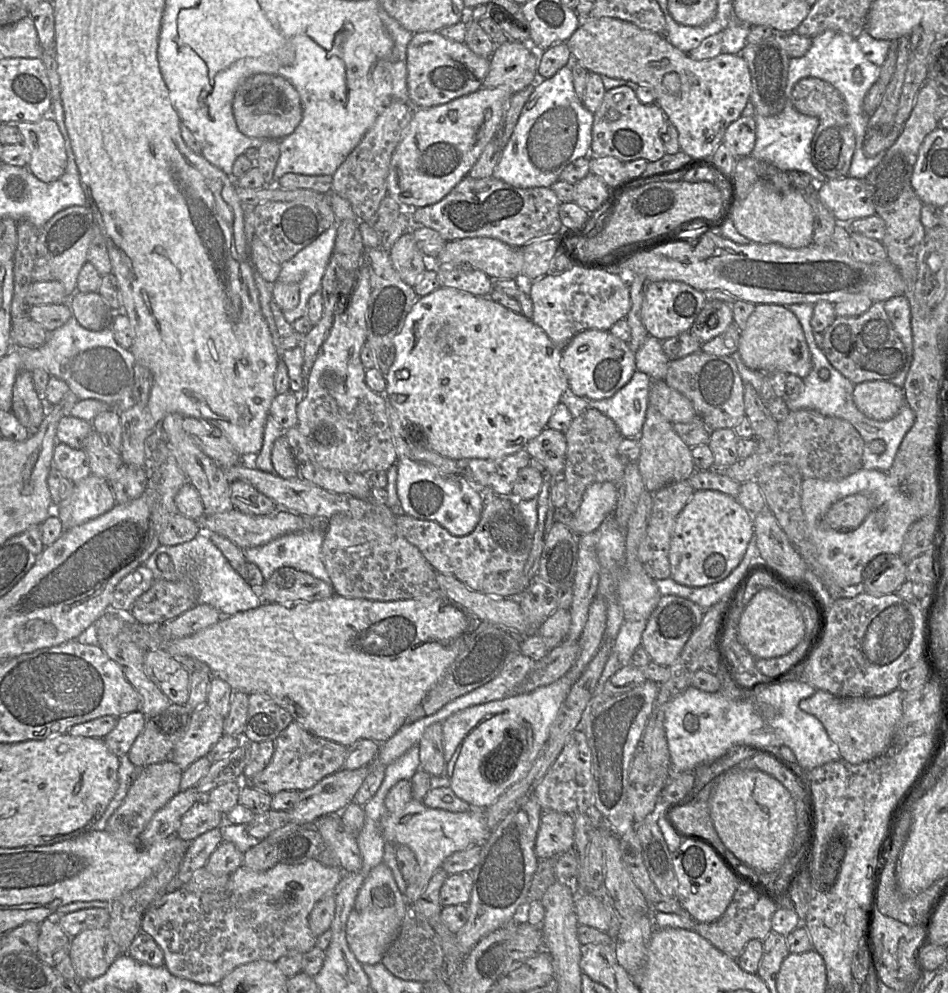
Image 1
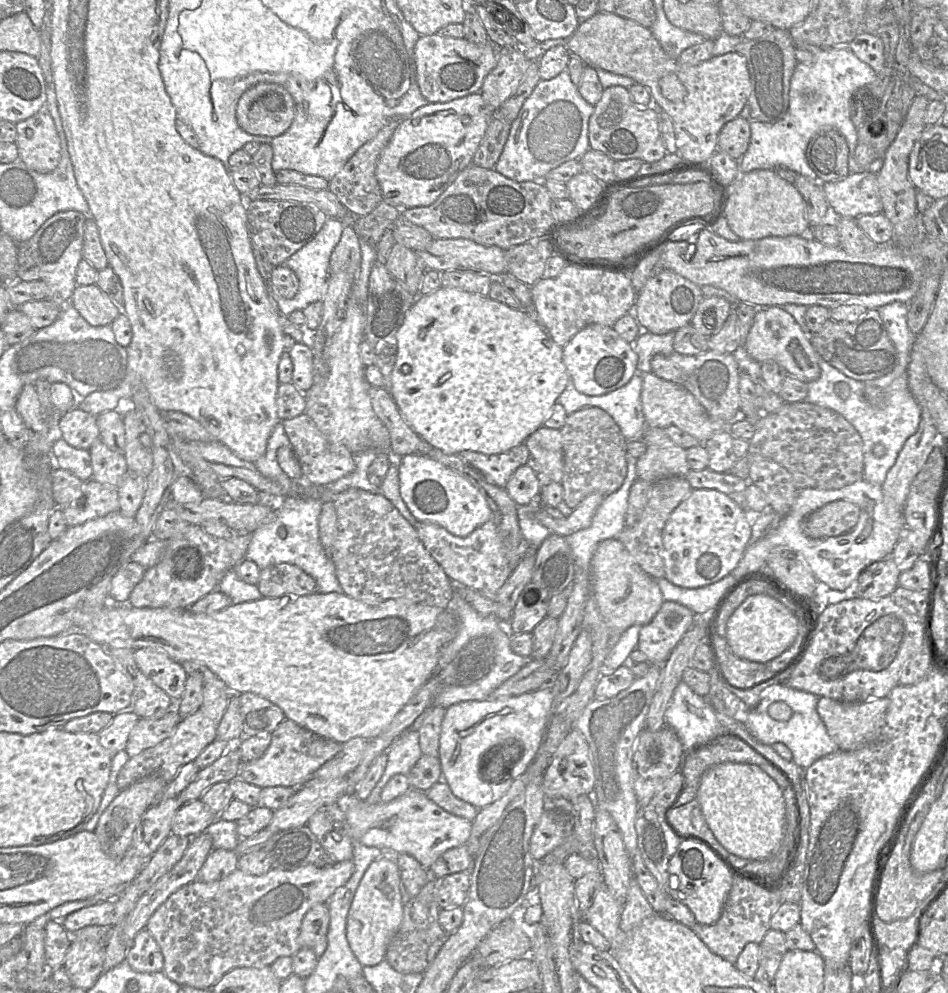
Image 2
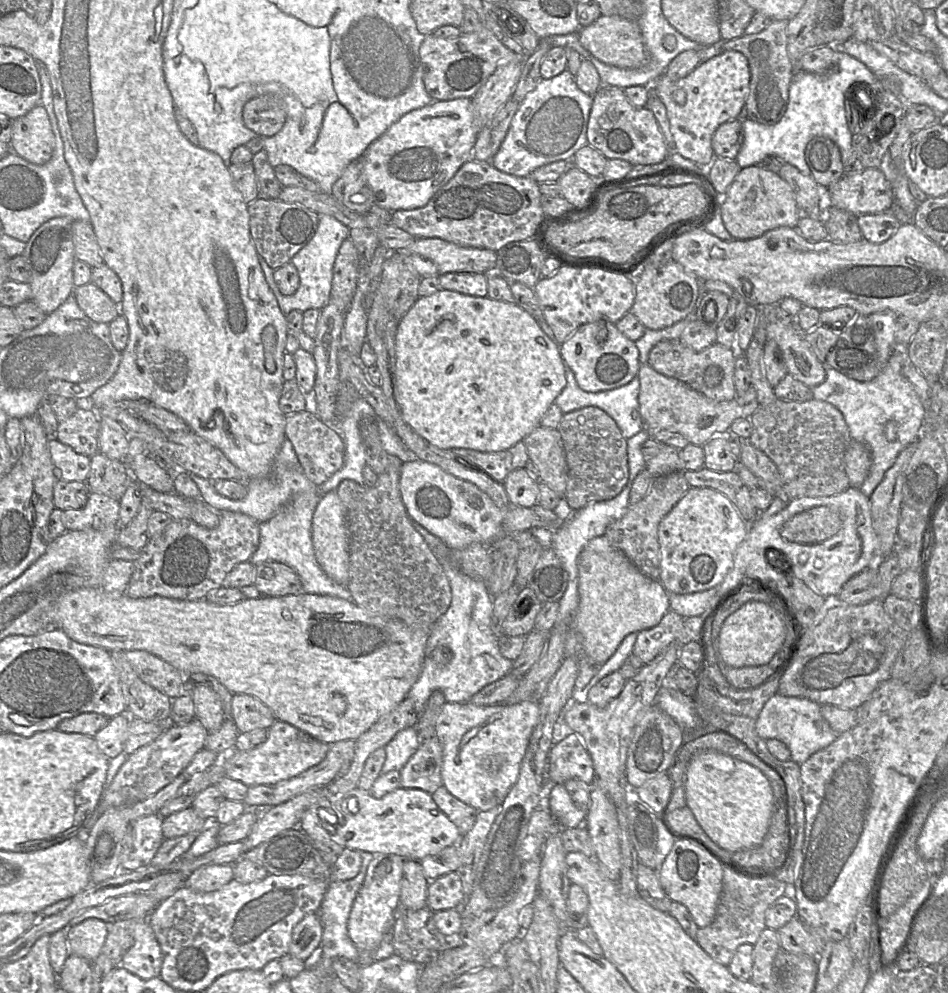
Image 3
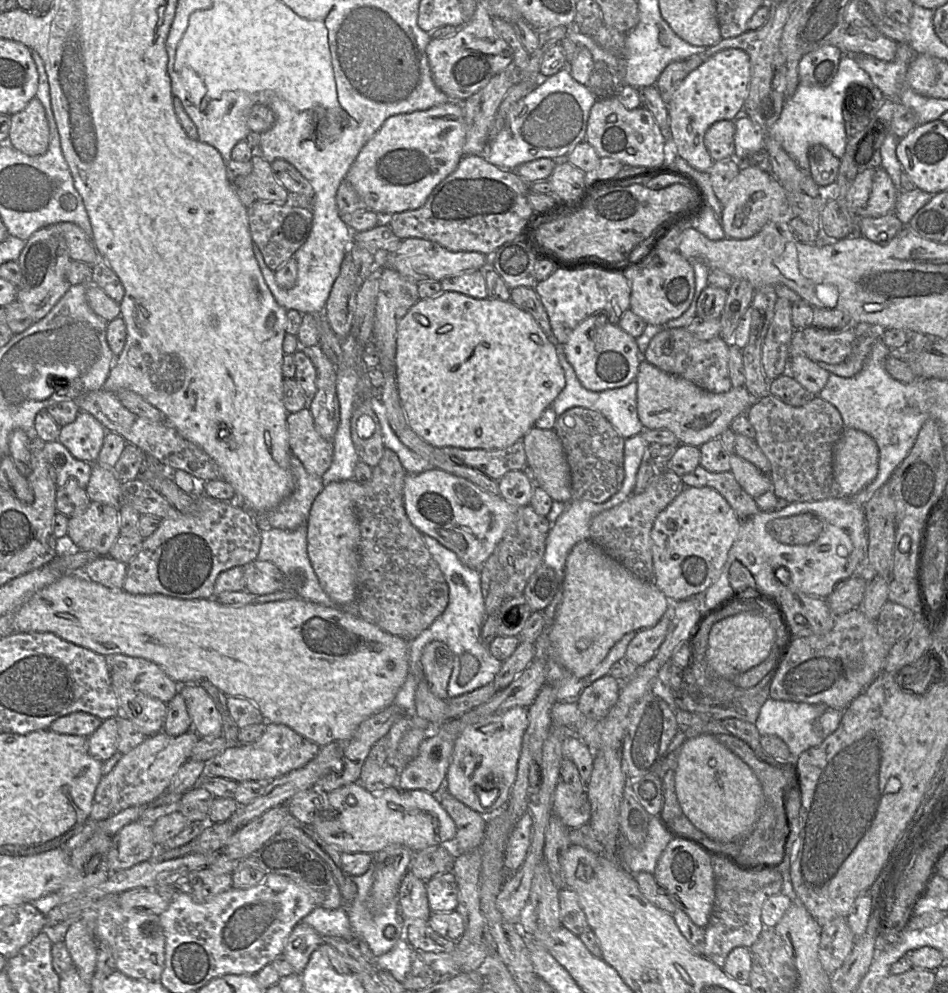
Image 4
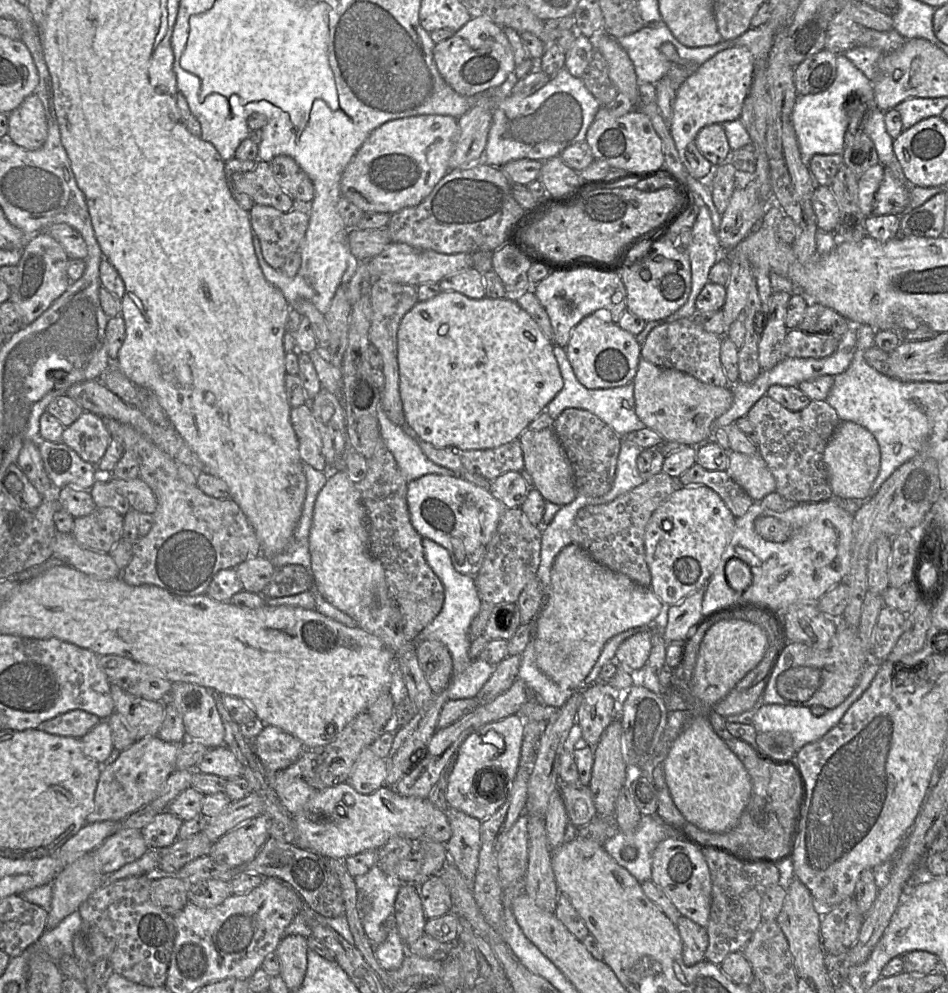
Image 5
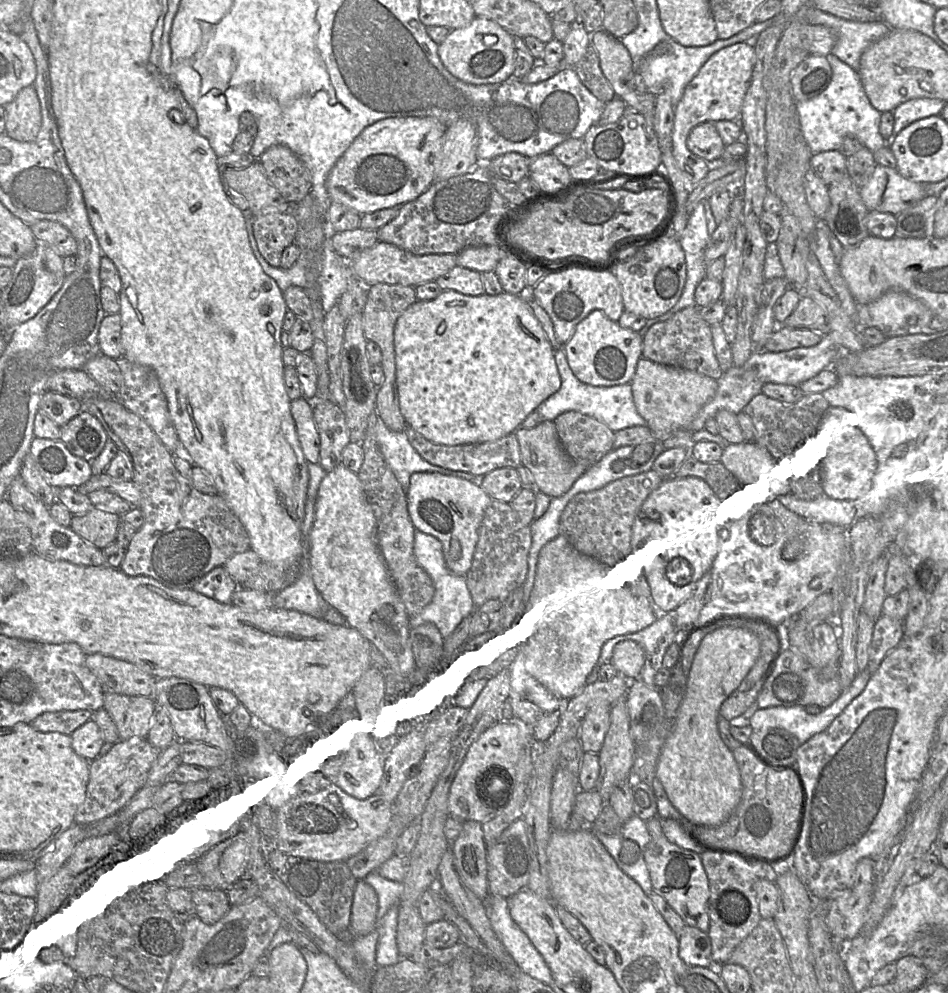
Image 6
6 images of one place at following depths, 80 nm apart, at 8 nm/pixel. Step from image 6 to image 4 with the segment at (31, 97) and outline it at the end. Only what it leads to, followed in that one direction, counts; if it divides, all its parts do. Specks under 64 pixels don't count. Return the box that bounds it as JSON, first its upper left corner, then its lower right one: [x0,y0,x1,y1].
[8,98,50,155]

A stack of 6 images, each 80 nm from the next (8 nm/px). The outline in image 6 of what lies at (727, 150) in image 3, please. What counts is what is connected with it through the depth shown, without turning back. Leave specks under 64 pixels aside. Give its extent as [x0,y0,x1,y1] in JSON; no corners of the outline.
[687,122,725,163]

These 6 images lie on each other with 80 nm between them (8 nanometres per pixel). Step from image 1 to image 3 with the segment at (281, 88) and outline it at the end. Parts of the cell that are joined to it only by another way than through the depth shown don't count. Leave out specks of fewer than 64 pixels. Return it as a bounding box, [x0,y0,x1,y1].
[242,95,286,137]

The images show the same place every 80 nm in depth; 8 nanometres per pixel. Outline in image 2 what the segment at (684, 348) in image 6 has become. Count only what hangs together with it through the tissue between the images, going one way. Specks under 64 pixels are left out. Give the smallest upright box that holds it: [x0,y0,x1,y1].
[650,350,740,424]

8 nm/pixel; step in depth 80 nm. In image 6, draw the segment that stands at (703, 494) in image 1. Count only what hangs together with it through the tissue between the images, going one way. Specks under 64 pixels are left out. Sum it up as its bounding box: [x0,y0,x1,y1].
[639,477,730,611]

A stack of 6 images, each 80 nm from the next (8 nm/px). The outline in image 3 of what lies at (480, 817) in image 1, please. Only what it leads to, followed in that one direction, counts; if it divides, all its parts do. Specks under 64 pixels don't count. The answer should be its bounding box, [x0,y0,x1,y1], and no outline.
[330,787,462,860]

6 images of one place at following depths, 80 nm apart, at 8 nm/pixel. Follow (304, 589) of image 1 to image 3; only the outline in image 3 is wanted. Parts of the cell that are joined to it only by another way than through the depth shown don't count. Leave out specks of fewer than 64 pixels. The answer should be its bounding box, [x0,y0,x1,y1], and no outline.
[255,562,302,596]

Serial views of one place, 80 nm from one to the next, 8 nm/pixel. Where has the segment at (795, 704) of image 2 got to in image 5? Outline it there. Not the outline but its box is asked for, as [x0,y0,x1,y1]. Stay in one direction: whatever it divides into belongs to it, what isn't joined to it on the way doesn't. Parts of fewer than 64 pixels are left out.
[752,660,883,751]

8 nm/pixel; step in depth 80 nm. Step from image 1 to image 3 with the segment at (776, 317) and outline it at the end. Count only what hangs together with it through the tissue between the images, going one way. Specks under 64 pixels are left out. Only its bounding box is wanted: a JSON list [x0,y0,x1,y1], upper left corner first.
[766,315,826,388]

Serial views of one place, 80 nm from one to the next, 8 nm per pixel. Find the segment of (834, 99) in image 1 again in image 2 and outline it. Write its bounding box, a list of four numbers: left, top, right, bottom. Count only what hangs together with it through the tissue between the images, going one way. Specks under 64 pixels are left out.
[806,127,850,183]

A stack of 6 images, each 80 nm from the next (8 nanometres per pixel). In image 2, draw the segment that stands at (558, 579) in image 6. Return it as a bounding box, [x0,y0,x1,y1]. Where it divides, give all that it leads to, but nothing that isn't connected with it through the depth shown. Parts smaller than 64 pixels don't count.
[590,538,665,635]

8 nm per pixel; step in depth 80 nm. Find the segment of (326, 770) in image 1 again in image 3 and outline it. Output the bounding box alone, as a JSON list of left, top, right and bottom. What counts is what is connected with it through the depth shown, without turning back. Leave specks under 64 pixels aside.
[222,721,329,786]

